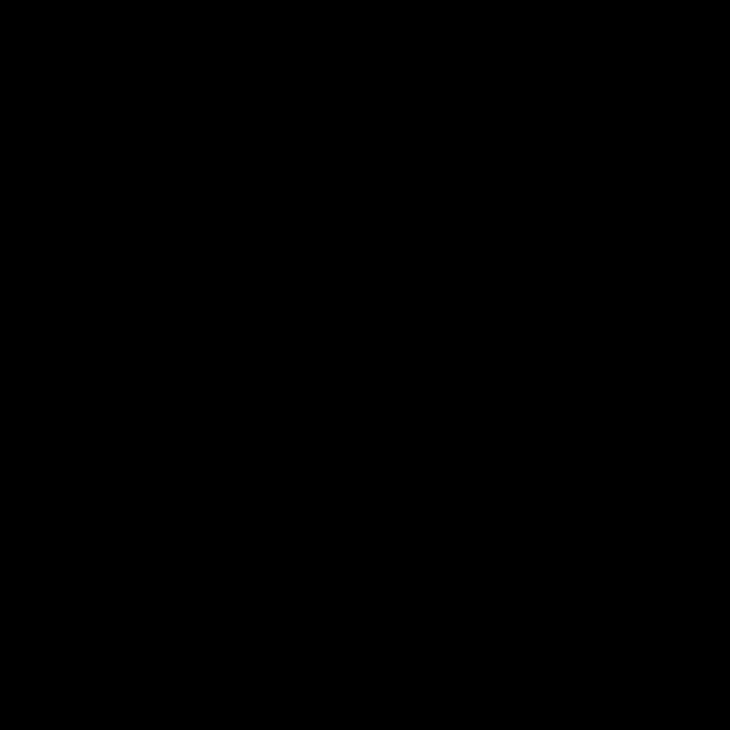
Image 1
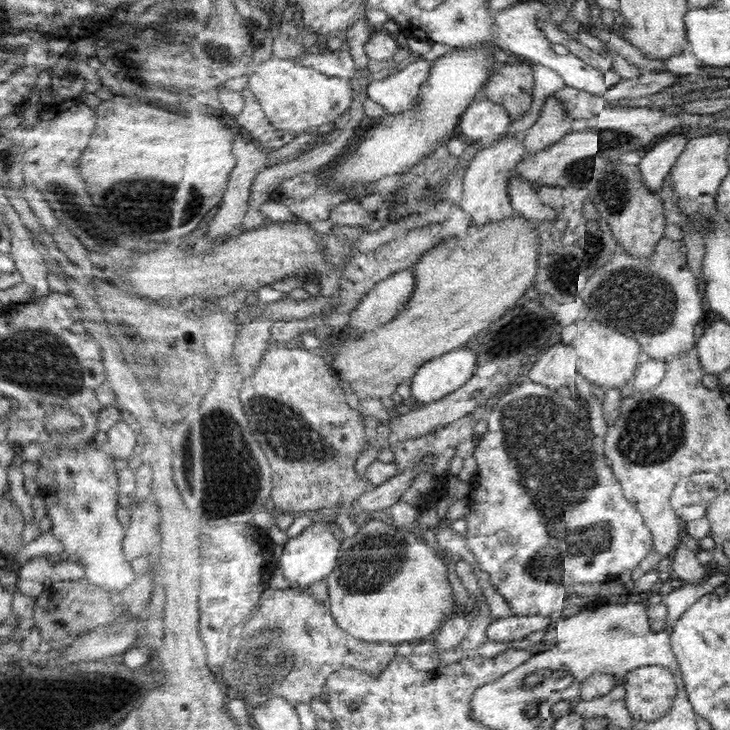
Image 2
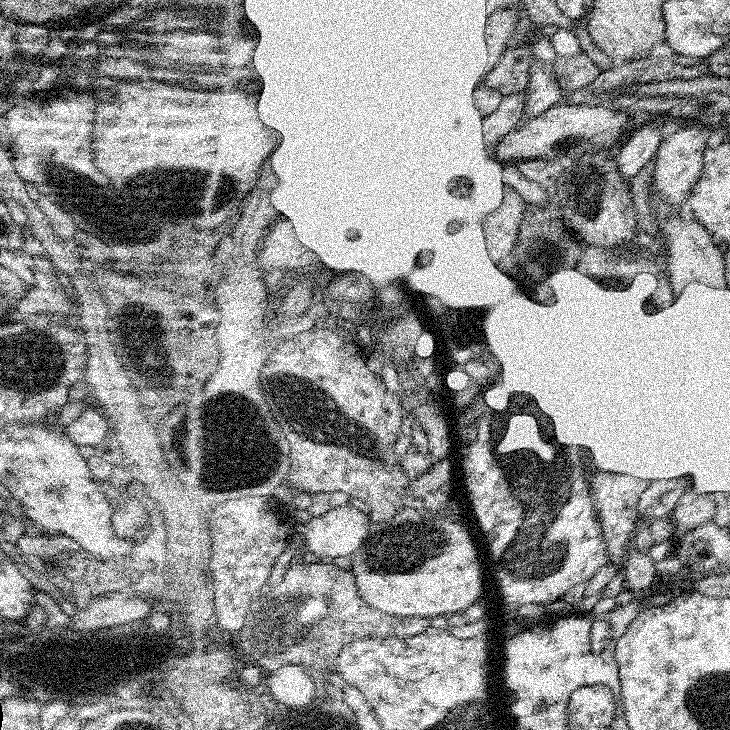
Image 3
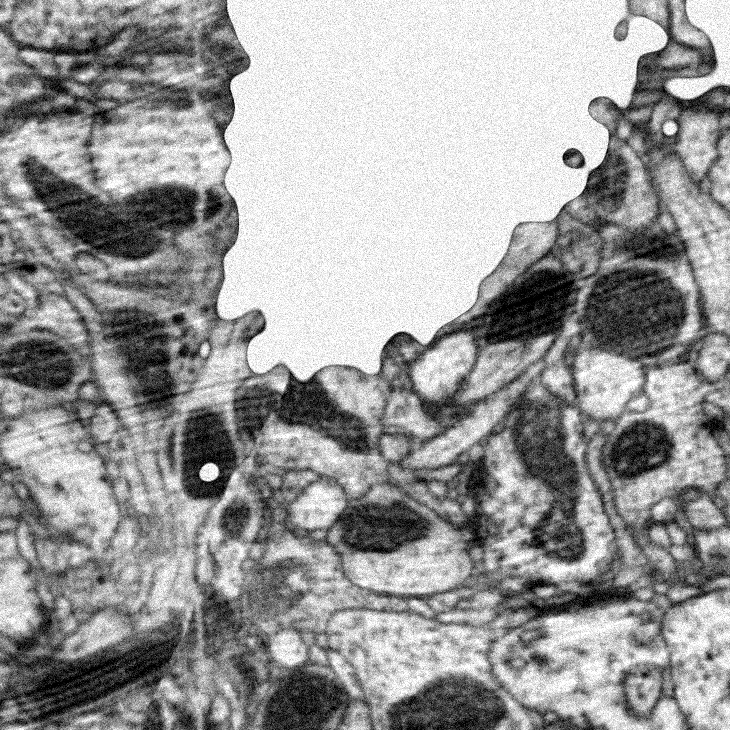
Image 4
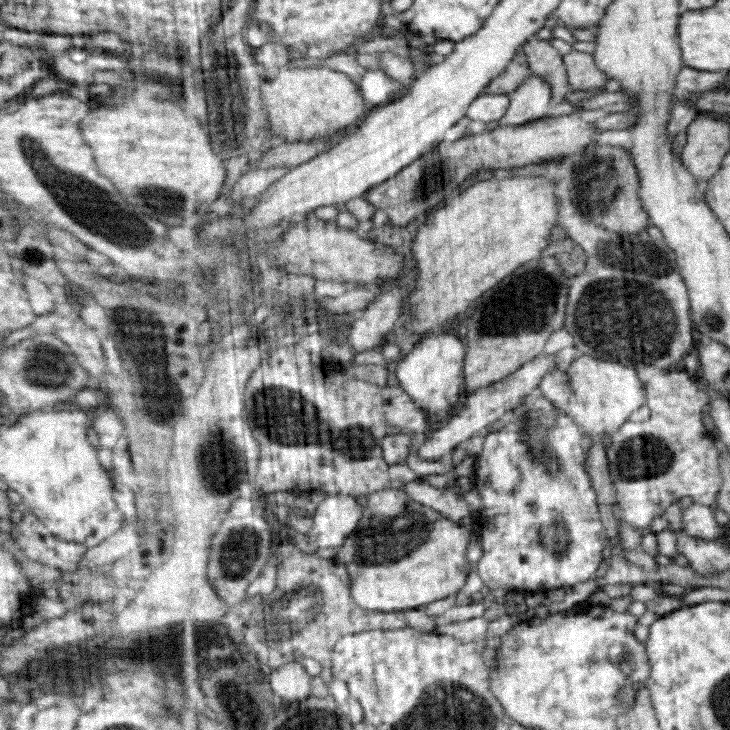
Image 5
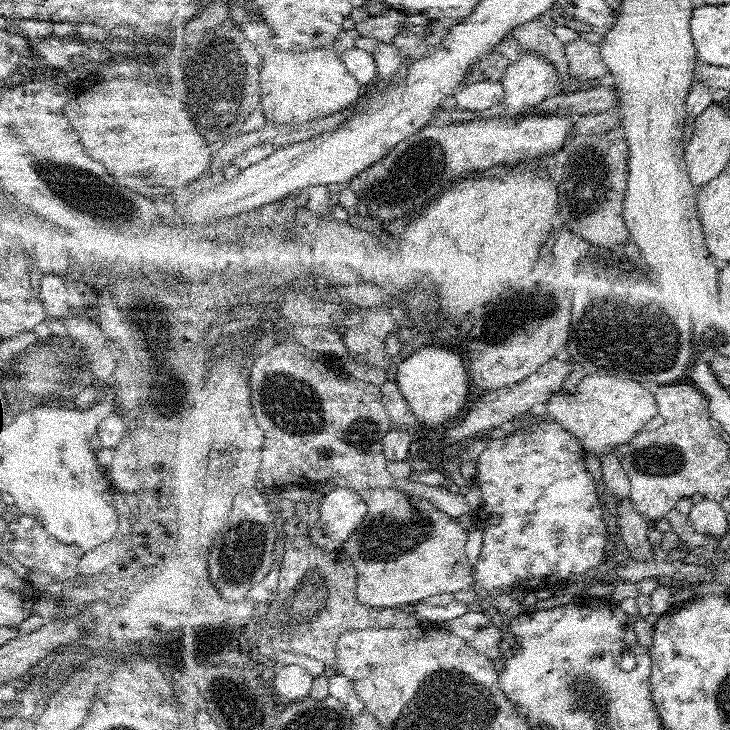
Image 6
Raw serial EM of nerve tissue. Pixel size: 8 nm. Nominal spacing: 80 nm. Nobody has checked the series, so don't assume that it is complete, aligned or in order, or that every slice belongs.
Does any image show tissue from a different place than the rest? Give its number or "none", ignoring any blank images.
none

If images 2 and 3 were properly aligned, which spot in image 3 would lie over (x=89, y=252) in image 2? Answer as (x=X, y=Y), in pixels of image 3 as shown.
(x=108, y=246)

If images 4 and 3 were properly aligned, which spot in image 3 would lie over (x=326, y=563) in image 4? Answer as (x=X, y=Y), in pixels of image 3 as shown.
(x=347, y=587)

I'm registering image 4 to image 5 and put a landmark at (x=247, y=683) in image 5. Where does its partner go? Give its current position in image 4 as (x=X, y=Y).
(x=250, y=643)

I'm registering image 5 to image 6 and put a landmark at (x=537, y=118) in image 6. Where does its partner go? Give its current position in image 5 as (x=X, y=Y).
(x=542, y=122)

